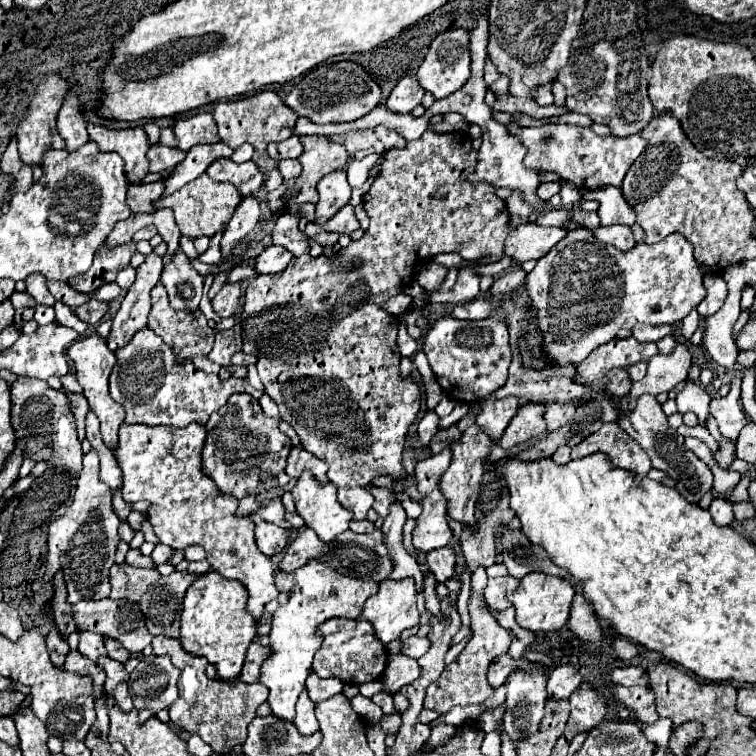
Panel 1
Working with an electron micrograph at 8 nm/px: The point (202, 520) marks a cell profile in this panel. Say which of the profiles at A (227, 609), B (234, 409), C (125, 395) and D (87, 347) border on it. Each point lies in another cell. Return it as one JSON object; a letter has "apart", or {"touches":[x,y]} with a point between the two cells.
{"A":{"touches":[244,588]},"B":{"touches":[214,481]},"C":{"touches":[164,425]},"D":{"touches":[117,436]}}

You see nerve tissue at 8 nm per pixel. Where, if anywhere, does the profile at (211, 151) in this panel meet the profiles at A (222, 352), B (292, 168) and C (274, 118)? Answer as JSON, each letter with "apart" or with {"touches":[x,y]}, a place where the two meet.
{"A":"apart","B":"apart","C":{"touches":[227,144]}}

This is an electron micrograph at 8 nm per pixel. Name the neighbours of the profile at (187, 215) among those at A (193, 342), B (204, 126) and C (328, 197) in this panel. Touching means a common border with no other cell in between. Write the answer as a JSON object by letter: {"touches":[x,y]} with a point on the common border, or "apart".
{"A":"apart","B":"apart","C":"apart"}

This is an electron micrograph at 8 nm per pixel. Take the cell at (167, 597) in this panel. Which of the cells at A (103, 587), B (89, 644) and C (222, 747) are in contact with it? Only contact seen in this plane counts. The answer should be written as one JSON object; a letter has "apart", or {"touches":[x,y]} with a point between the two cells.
{"A":"apart","B":"apart","C":{"touches":[166,636]}}

